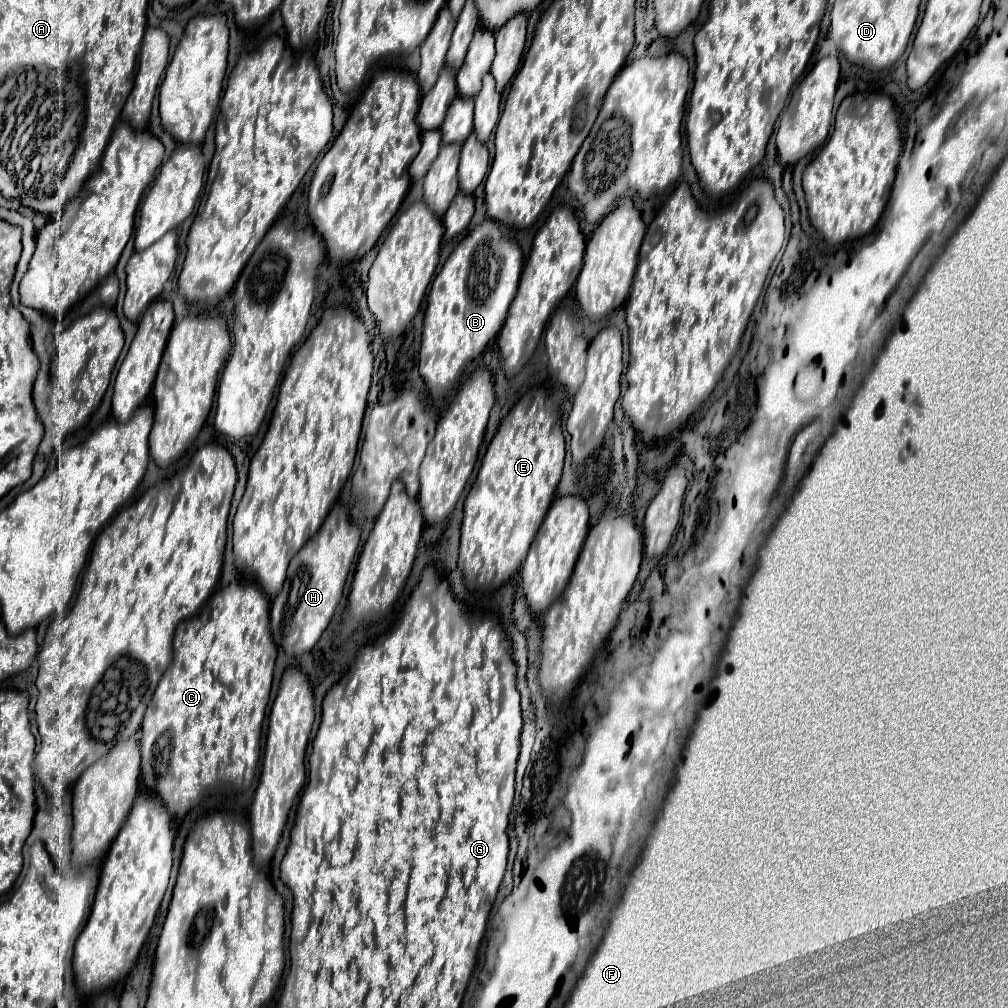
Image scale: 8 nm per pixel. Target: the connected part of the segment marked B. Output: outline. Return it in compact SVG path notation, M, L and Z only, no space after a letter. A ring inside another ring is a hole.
M486 219L476 225L450 253L432 281L424 313L420 347L420 375L434 399L454 387L464 365L474 361L500 331L508 307L516 295L522 273L522 251L516 241L504 237L500 223Z

